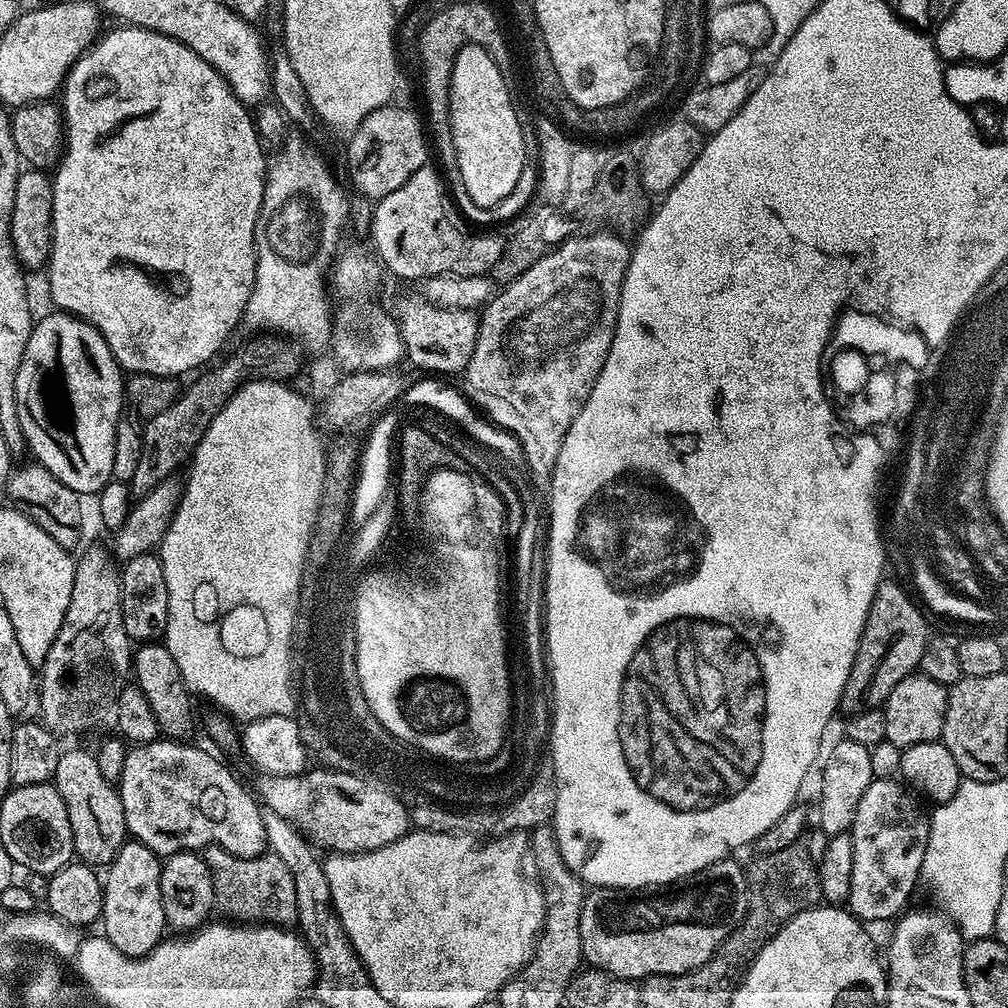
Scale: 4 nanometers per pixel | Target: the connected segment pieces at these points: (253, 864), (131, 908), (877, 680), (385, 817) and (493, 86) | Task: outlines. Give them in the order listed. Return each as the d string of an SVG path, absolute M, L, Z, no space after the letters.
M209 844L202 852L206 866L210 870L210 878L214 886L216 904L225 912L225 917L236 922L259 922L261 924L274 924L277 926L292 926L297 923L296 896L294 878L282 862L280 857L273 854L261 854L259 856L235 856L218 844Z
M126 842L118 850L112 863L107 865L108 877L103 877L104 911L103 935L122 954L144 956L155 950L166 936L166 921L160 893L161 857L139 842Z
M882 582L876 588L864 633L852 663L850 678L840 696L840 708L843 711L852 714L861 706L883 705L894 686L898 686L902 678L913 675L921 667L930 631L928 632L928 624L920 613L921 605L913 600L900 584Z
M316 766L313 772L305 770L299 776L261 777L254 792L263 807L295 825L313 845L332 848L328 850L333 853L373 852L401 840L409 831L410 812L396 797L399 795L371 779L323 766Z
M467 44L454 62L452 88L448 92L452 146L460 180L477 208L489 208L502 202L514 189L525 162L521 151L522 126L507 82L509 84L489 49L481 45Z

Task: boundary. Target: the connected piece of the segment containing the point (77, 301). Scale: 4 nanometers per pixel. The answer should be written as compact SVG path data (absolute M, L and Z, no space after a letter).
M116 27L120 28L114 29L109 36L101 35L64 79L62 115L66 143L62 159L54 168L56 176L51 177L52 253L48 255L46 265L48 292L59 311L91 324L102 334L110 346L112 357L125 373L145 372L151 376L180 378L183 372L195 373L215 361L221 355L220 347L235 330L236 323L244 320L244 307L248 305L256 281L258 225L262 220L260 207L264 201L266 179L265 145L256 130L253 113L233 94L214 66L198 58L194 50L148 28Z

